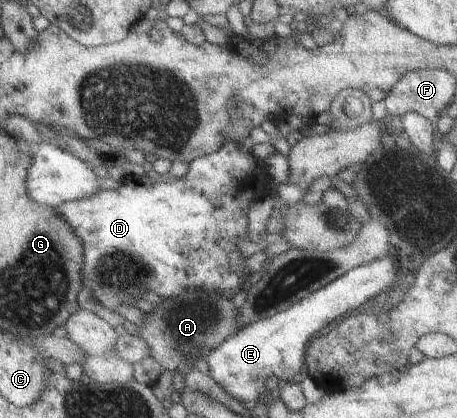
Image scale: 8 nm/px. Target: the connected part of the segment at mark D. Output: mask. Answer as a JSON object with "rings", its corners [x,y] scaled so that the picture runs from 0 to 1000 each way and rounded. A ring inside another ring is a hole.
{"rings":[[[497,330],[486,349],[468,364],[442,371],[427,378],[422,385],[411,388],[411,409],[394,423],[394,428],[376,428],[376,433],[344,433],[335,416],[324,416],[315,423],[289,421],[276,423],[263,433],[258,447],[249,452],[217,455],[184,476],[166,476],[166,481],[144,481],[123,495],[123,510],[131,514],[144,536],[160,550],[160,557],[173,569],[179,586],[182,624],[177,641],[179,679],[197,691],[206,715],[214,720],[228,737],[247,744],[245,737],[263,725],[278,725],[293,732],[295,720],[304,713],[315,696],[337,696],[350,711],[359,706],[381,706],[381,711],[396,701],[405,689],[442,689],[444,694],[473,694],[488,711],[508,713],[527,689],[532,677],[540,670],[549,653],[538,639],[538,617],[530,615],[519,603],[521,584],[525,577],[545,577],[545,557],[540,553],[543,538],[543,502],[545,490],[554,486],[543,455],[543,416],[551,404],[575,395],[573,385],[560,380],[549,361],[530,356],[527,337],[516,340]]]}

